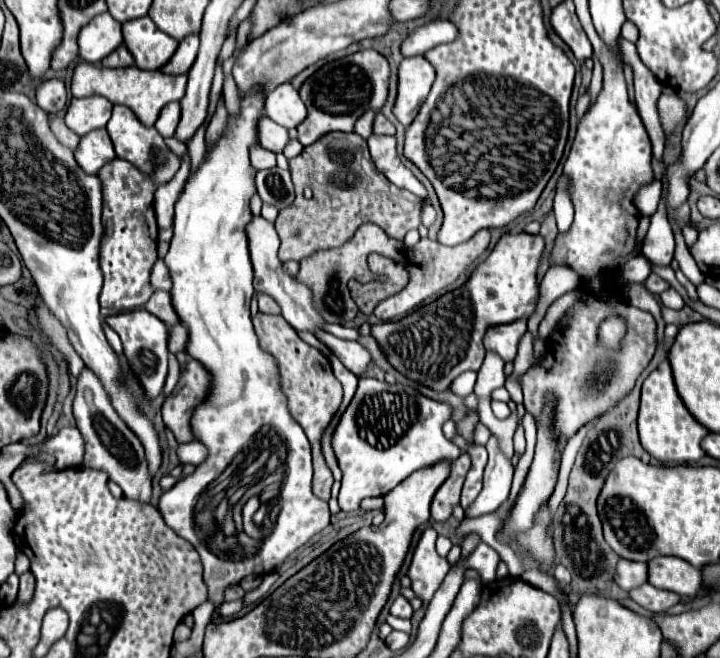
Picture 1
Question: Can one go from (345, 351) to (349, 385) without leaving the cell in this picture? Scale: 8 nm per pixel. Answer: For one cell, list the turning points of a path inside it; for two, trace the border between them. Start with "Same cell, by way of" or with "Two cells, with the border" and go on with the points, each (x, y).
Two cells, with the border (332, 353), (336, 355), (336, 358), (350, 372), (359, 377)

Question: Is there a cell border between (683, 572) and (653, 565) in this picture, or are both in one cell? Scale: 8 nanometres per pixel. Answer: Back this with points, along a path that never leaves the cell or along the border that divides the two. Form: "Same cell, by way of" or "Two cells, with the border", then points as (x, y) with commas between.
Same cell, by way of (659, 560)

